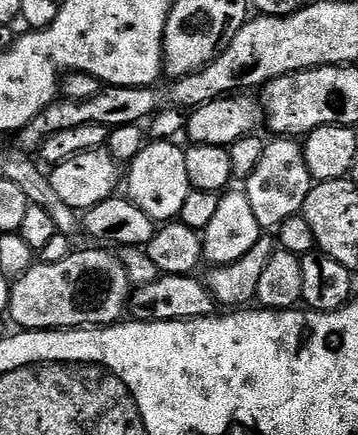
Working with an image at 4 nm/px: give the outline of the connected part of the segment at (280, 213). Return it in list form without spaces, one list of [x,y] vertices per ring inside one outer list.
[[[294,138],[271,139],[266,145],[264,155],[260,158],[260,163],[256,165],[256,170],[252,170],[250,177],[244,181],[246,197],[248,202],[252,202],[252,214],[256,214],[256,222],[263,230],[277,230],[288,218],[299,215],[311,187],[310,171],[302,153],[302,144]]]

